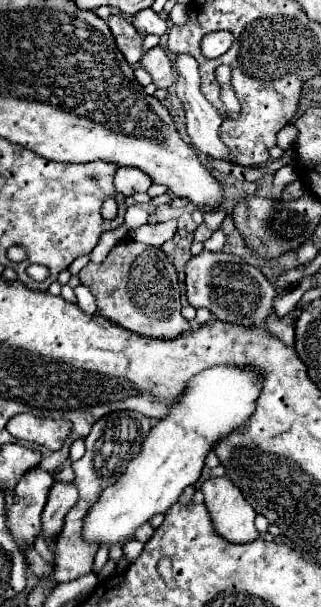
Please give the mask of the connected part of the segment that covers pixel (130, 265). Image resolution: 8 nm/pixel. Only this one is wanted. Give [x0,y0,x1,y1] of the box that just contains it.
[80,241,192,339]

